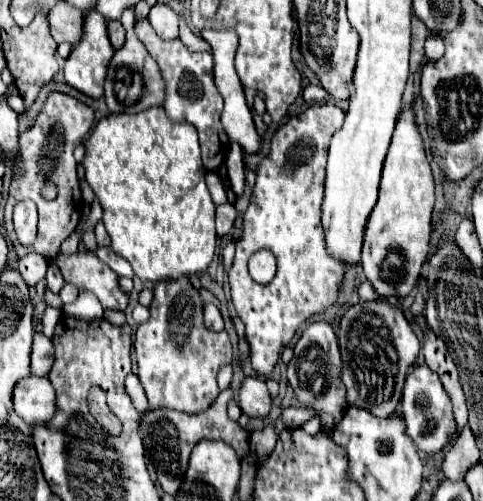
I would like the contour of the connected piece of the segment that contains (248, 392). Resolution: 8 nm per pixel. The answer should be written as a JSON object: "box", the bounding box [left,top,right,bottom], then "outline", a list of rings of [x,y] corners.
{"box":[239,377,271,417],"outline":[[[245,377],[239,391],[239,405],[241,411],[249,417],[267,417],[271,407],[271,397],[265,387],[265,381],[259,377]]]}

